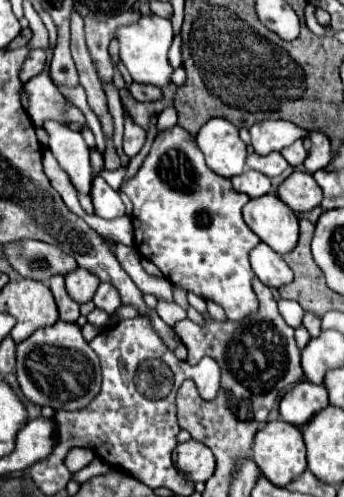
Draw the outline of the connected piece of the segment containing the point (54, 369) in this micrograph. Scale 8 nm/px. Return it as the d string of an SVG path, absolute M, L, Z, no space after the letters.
M59 320L55 322L55 326L45 326L35 330L27 340L17 344L17 380L19 380L21 392L39 406L51 406L55 410L81 410L101 390L99 358L81 336L81 328L77 324Z

